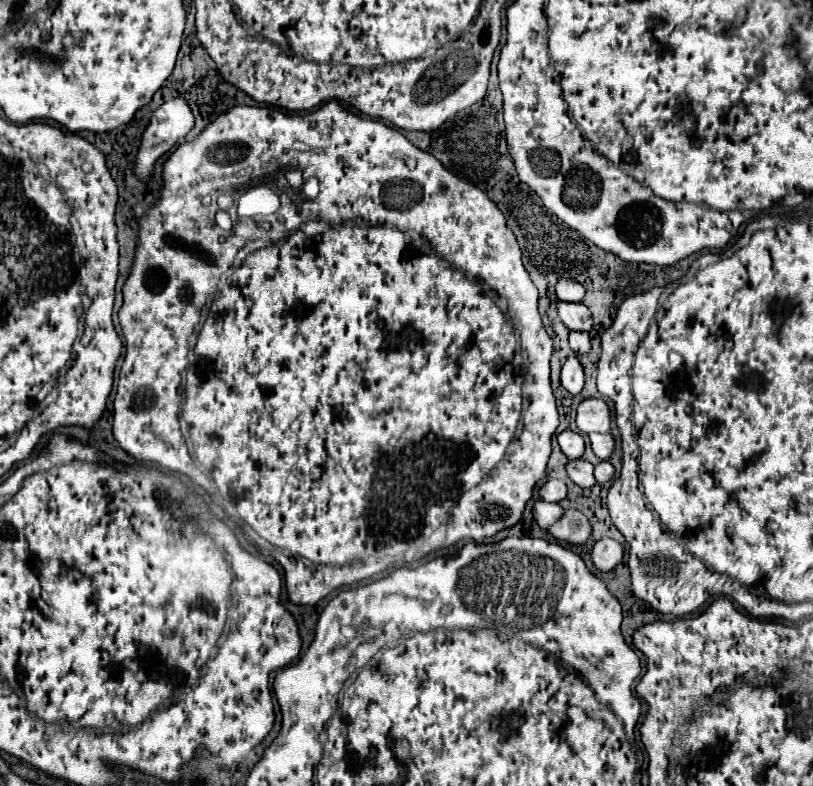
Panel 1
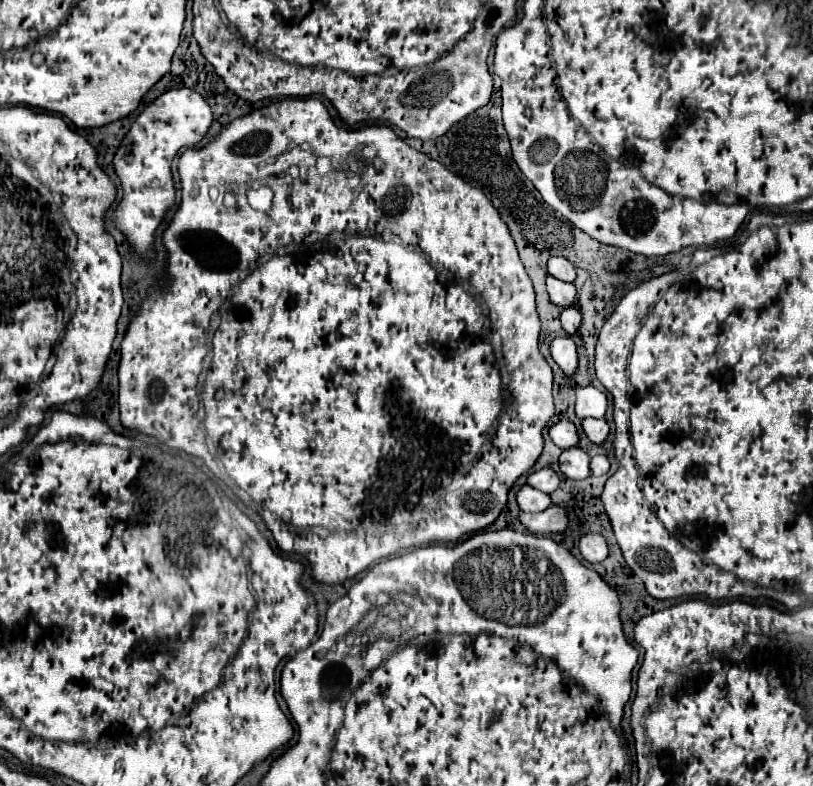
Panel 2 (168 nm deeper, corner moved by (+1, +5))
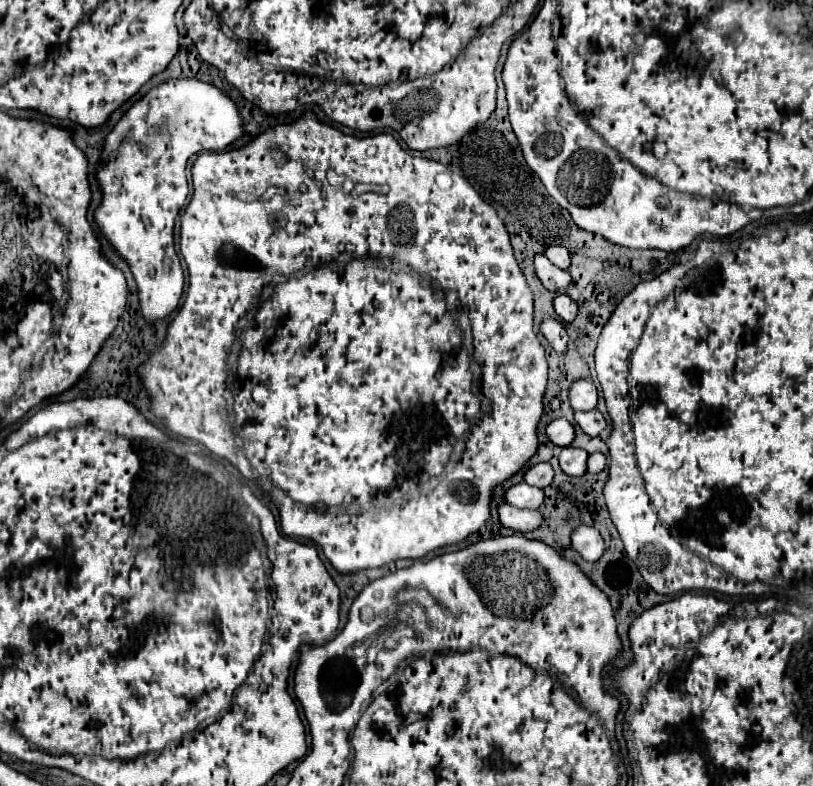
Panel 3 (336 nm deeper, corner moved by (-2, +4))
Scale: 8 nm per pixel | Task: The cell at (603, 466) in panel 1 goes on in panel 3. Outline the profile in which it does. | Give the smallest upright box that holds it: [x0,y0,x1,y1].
[587,453,605,473]

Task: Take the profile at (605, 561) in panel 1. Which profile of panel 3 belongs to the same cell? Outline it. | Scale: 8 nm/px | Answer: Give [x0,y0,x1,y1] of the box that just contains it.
[571,527,605,561]

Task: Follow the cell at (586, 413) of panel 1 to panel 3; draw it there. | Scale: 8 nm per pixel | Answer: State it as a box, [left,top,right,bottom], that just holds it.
[569,379,597,411]

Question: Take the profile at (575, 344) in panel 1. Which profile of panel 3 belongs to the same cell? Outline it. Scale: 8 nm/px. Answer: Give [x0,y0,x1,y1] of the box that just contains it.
[553,293,577,323]

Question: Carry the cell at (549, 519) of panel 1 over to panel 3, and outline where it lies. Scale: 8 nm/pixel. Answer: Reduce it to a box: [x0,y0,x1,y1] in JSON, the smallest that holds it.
[505,483,545,509]

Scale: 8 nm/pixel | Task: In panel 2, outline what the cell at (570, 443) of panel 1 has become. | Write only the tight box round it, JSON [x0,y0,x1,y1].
[550,418,578,450]

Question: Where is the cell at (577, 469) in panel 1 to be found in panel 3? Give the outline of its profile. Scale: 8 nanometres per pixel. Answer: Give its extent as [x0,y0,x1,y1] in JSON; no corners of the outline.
[559,447,589,477]

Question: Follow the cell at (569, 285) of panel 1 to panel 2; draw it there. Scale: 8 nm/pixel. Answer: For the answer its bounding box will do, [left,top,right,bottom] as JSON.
[548,256,576,282]

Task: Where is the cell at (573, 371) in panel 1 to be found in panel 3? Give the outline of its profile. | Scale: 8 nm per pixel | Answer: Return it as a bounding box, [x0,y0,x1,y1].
[541,319,569,353]

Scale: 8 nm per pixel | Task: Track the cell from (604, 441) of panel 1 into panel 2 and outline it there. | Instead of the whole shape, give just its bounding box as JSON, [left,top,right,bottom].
[582,418,608,444]

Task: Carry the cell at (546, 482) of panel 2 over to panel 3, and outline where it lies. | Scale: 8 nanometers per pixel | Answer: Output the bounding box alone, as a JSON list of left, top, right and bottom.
[523,463,553,489]

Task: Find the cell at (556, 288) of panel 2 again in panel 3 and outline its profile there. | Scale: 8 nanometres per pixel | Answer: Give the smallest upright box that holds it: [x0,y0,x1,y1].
[535,255,573,293]

